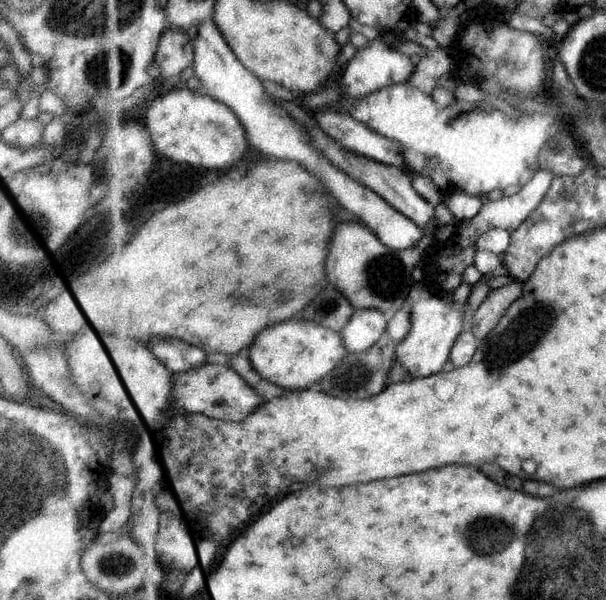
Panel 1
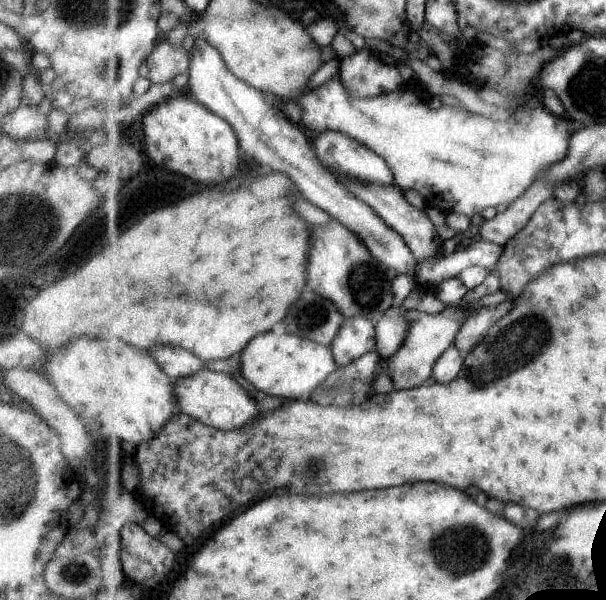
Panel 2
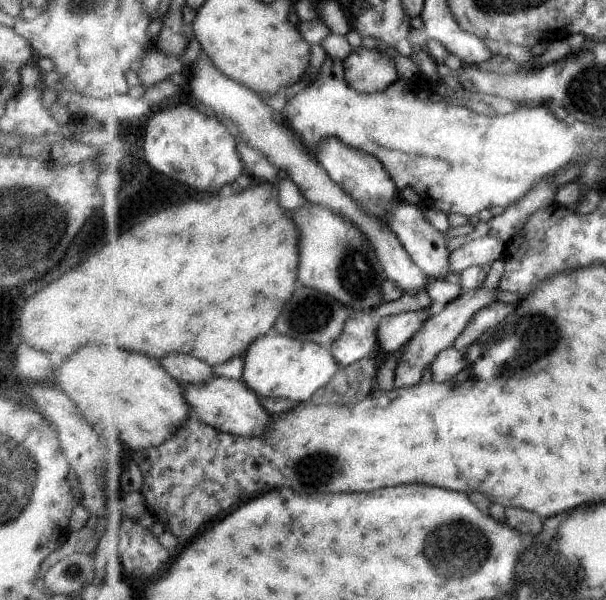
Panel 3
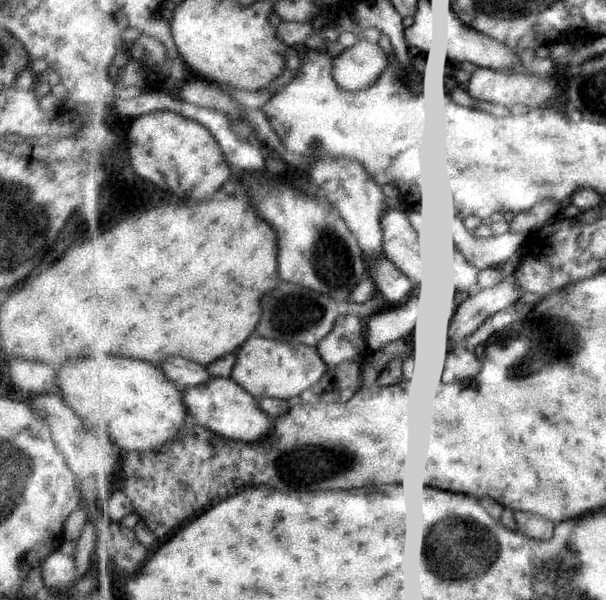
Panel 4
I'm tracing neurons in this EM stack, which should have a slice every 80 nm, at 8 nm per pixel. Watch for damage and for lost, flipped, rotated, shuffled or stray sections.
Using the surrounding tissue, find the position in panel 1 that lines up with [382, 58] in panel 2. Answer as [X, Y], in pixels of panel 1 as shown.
[387, 45]

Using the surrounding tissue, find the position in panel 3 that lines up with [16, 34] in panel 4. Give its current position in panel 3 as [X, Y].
[26, 35]

